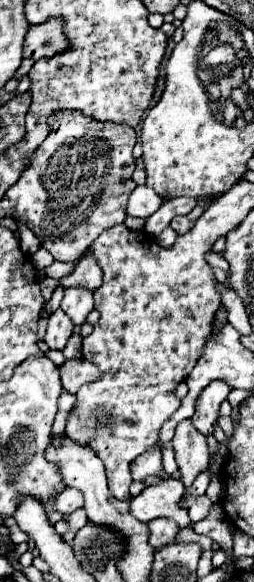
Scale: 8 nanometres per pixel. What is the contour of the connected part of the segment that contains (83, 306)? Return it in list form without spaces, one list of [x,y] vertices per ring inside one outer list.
[[[71,288],[65,292],[61,310],[71,318],[73,324],[81,326],[87,320],[87,314],[93,310],[93,294],[83,288]]]

